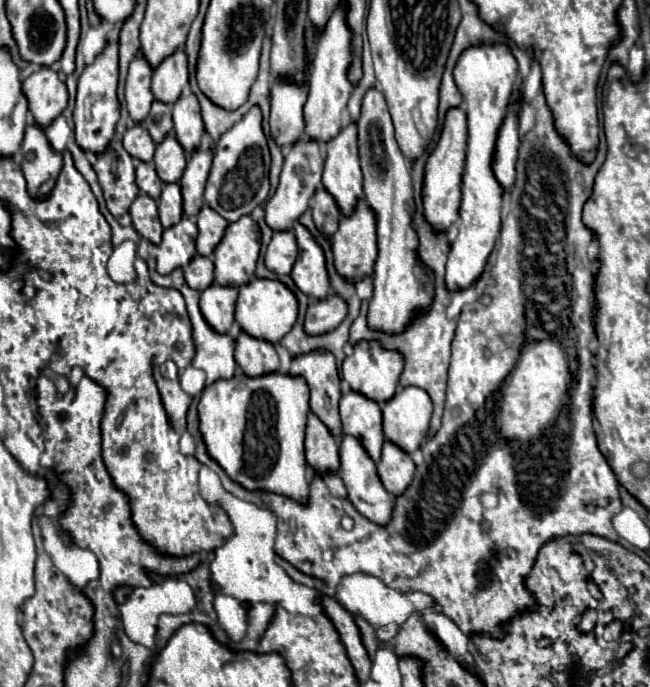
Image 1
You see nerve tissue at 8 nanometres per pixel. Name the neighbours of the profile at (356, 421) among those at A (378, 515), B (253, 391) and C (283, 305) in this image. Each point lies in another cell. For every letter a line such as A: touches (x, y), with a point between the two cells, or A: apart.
A: touches (361, 444)
B: apart
C: apart

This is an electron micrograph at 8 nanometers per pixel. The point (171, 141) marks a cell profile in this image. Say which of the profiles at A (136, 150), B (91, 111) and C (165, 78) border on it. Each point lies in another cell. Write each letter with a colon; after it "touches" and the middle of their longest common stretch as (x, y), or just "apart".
A: touches (154, 152)
B: apart
C: apart

